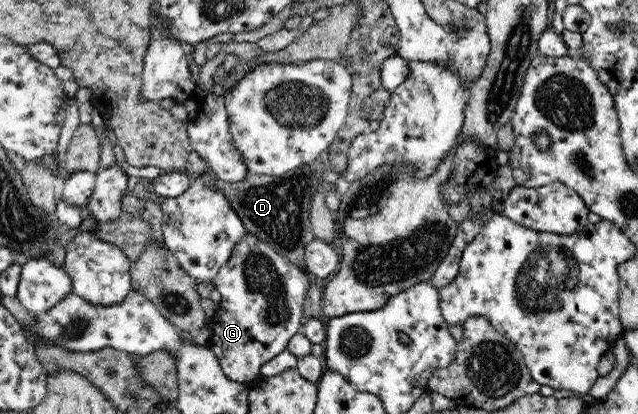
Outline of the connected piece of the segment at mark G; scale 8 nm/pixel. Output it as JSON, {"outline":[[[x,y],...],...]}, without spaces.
{"outline":[[[254,234],[241,236],[228,262],[215,276],[221,302],[209,322],[212,336],[208,347],[227,378],[250,386],[260,375],[259,368],[283,352],[290,339],[301,332],[311,278],[295,262],[284,258]]]}

